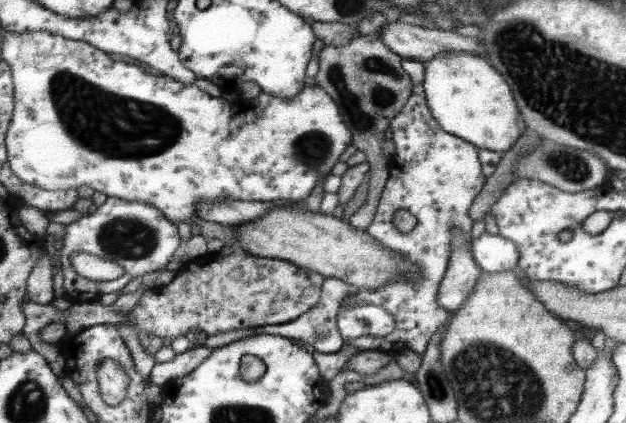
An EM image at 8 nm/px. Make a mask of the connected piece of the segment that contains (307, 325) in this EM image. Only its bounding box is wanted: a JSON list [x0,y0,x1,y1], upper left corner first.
[281,277,350,353]

